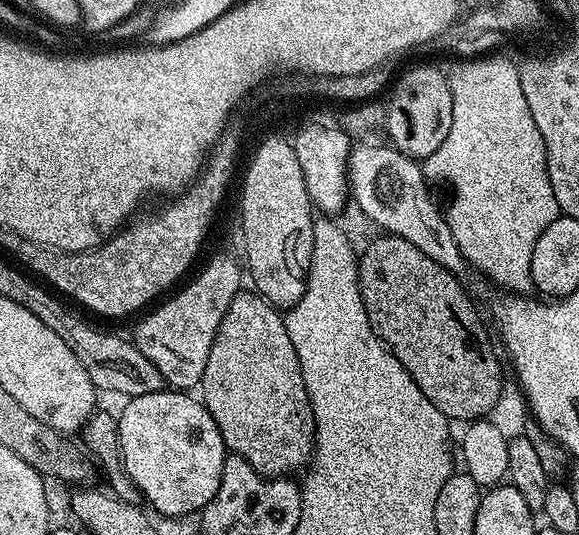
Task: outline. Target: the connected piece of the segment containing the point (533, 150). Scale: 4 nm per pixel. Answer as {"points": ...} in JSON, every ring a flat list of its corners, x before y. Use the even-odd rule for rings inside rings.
{"points":[[490,53,478,58,460,58,452,62,451,71,446,72,449,93,453,93,453,125,449,125,449,133,445,136,445,141,437,145,437,149,427,159,422,160,421,166,424,176,428,180,444,179,451,186,451,204,445,207,447,224,455,238,455,244,461,249,461,253,467,258,468,264,472,268,484,271,497,286,503,287,507,293,527,293,532,290,531,285,531,262,533,261,533,245,537,245,537,237,553,225,555,219,560,218,561,212,557,205,557,197,553,197,553,185,549,185,549,169,547,168,547,154,545,153,545,141,538,131,537,125,533,122,533,117,529,113,529,104,525,102,525,93,521,90,521,79,519,68,513,62,510,63,505,56,500,53]]}

